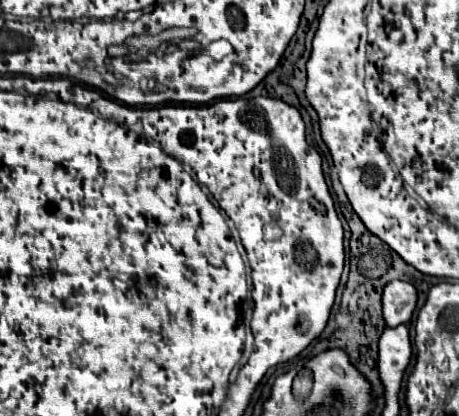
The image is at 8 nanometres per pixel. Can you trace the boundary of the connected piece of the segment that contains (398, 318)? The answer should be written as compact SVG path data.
M390 281L382 291L382 317L386 327L398 327L410 321L416 307L416 289L406 281Z

